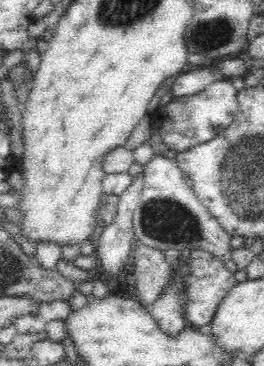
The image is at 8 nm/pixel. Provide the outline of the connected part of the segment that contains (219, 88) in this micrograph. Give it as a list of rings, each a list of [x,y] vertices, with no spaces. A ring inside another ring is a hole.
[[[218,76],[216,82],[190,96],[177,97],[166,105],[159,105],[150,115],[153,128],[169,150],[184,152],[192,146],[208,142],[219,135],[234,120],[238,112],[237,90],[231,80]]]

